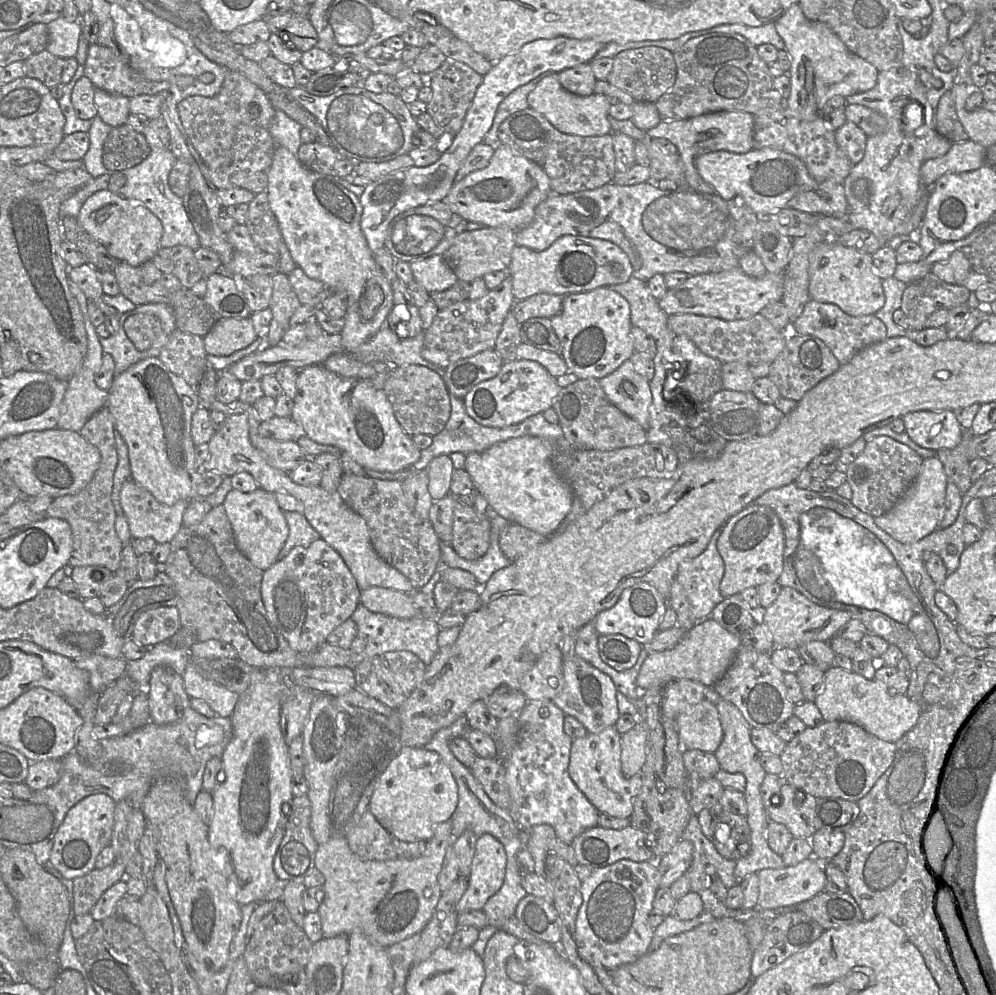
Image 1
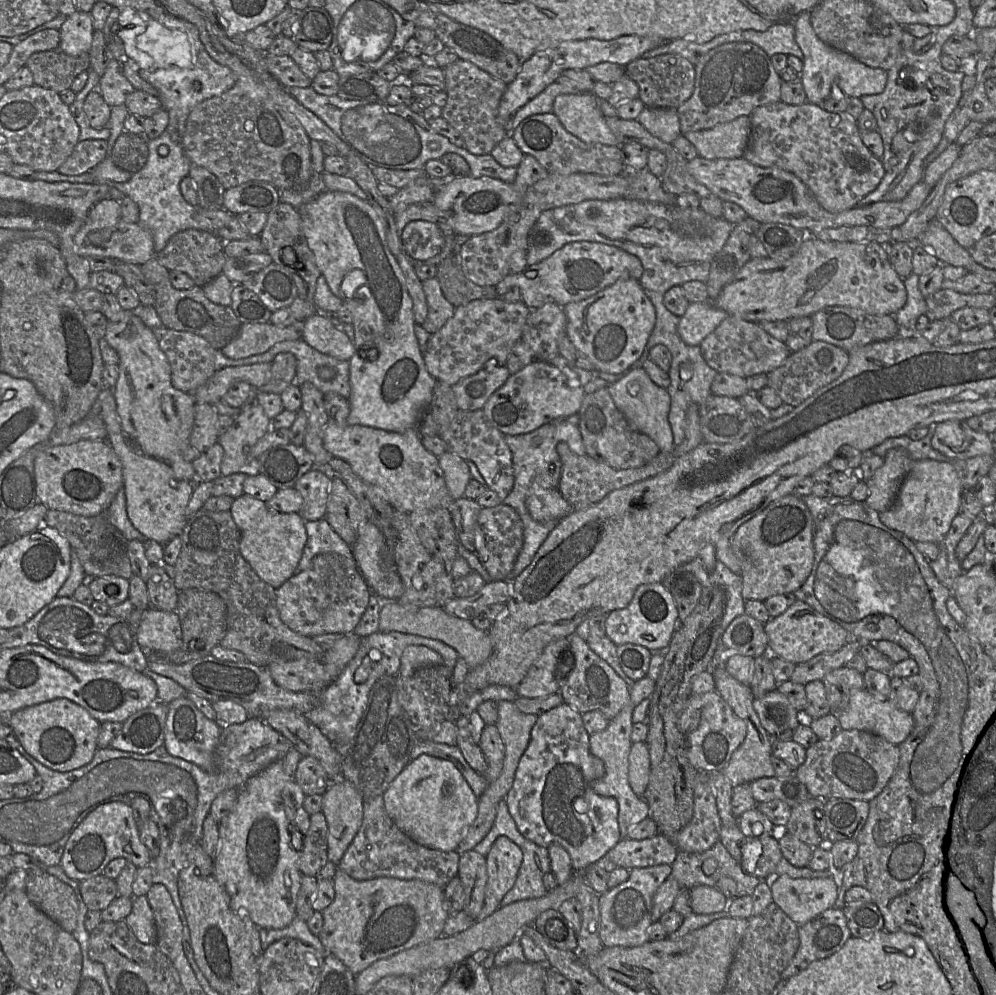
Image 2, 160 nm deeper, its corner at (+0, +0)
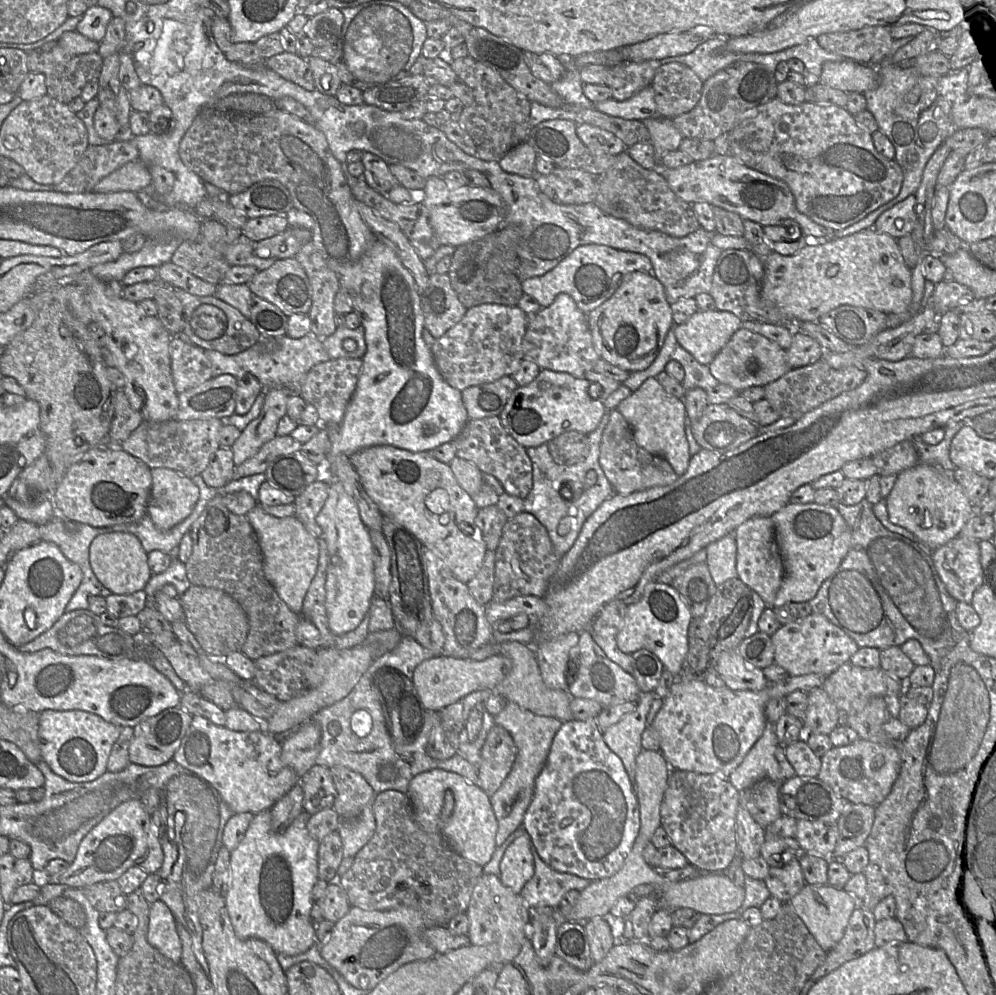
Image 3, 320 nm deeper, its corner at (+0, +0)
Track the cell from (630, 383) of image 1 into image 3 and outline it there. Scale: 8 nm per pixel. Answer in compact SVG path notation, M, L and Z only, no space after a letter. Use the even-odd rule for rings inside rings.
M649 377L622 400L617 409L631 426L637 445L665 458L679 476L686 472L691 455L685 431L687 413L683 400L666 393L655 377Z

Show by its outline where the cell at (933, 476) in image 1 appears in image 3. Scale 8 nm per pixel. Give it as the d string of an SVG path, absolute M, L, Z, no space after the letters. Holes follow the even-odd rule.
M919 463L915 467L900 472L894 487L885 498L889 520L912 532L920 541L936 549L957 537L967 521L973 515L962 486L954 479L941 474L928 463Z

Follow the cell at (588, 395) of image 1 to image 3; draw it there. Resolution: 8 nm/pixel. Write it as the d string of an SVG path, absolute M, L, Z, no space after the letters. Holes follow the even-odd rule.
M618 409L607 411L608 422L602 431L599 464L616 493L631 494L651 487L674 483L679 475L663 457L637 445L631 426Z

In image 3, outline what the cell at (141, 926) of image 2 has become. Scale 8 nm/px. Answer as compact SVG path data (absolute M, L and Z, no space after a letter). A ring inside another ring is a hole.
M161 900L150 904L147 932L149 944L174 963L180 964L182 944L176 923L171 910Z

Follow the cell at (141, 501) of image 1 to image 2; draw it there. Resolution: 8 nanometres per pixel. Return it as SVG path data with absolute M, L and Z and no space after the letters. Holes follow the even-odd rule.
M103 387L88 416L99 416L103 420L107 430L107 442L121 461L126 512L134 528L146 540L153 540L163 545L180 536L187 520L187 506L195 483L177 480L168 464L142 454L128 439L121 427L112 388Z

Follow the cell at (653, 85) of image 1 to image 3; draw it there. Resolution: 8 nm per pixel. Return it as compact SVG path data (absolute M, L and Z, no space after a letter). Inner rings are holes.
M674 61L660 65L651 87L659 115L673 119L697 105L703 81L690 67Z

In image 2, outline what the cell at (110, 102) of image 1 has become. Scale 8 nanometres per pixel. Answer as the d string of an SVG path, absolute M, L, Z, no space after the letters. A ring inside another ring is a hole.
M113 59L100 76L98 92L110 107L114 107L124 105L127 96L134 91L135 88L122 73L121 64Z

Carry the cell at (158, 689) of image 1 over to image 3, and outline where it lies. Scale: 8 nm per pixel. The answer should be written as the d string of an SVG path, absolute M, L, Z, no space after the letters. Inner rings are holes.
M193 715L190 727L174 753L173 760L212 786L232 813L257 814L270 810L276 801L298 782L294 770L281 760L281 741L266 731L235 731L226 726L218 726L204 716Z

